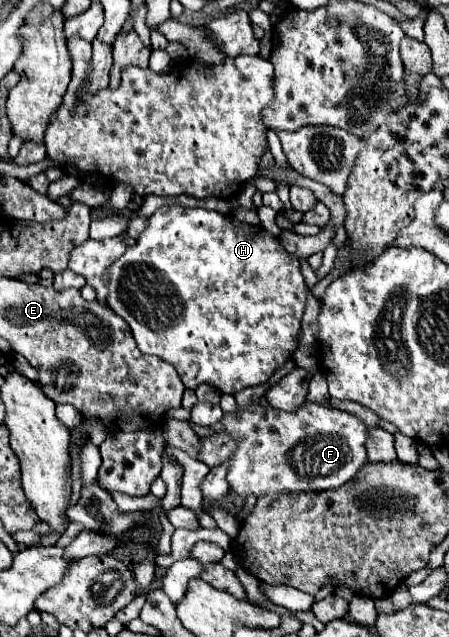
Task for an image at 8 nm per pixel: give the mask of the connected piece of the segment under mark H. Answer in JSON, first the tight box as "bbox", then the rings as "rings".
{"bbox":[108,206,308,394],"rings":[[[162,206],[148,218],[148,228],[136,240],[136,246],[128,246],[126,256],[118,258],[114,266],[108,270],[108,306],[128,322],[140,352],[162,358],[172,364],[180,374],[186,388],[196,390],[200,384],[210,384],[218,388],[222,394],[236,394],[242,388],[264,384],[276,370],[280,370],[290,354],[296,350],[296,340],[302,324],[302,316],[308,302],[308,288],[304,276],[300,272],[298,260],[290,258],[286,250],[282,250],[276,236],[266,232],[262,226],[250,226],[238,220],[232,220],[220,212],[204,210],[204,208],[184,208],[184,206]]]}

